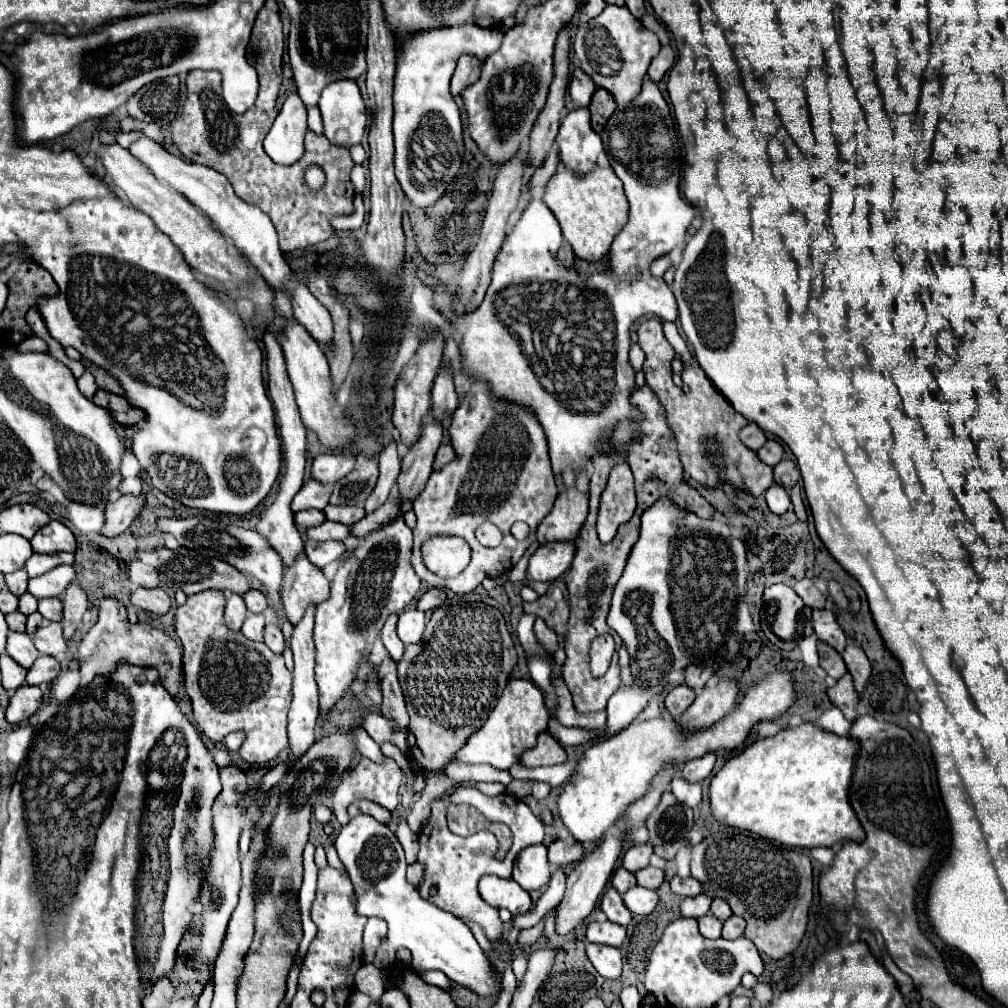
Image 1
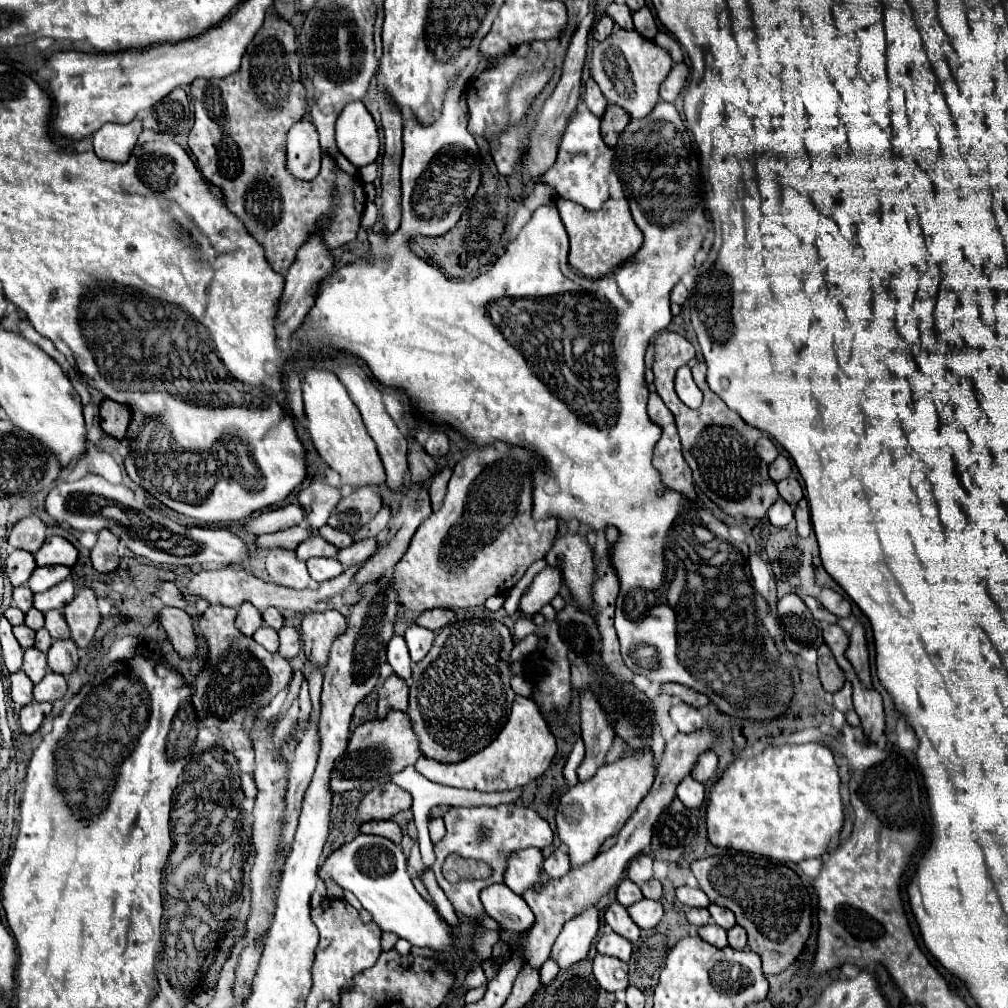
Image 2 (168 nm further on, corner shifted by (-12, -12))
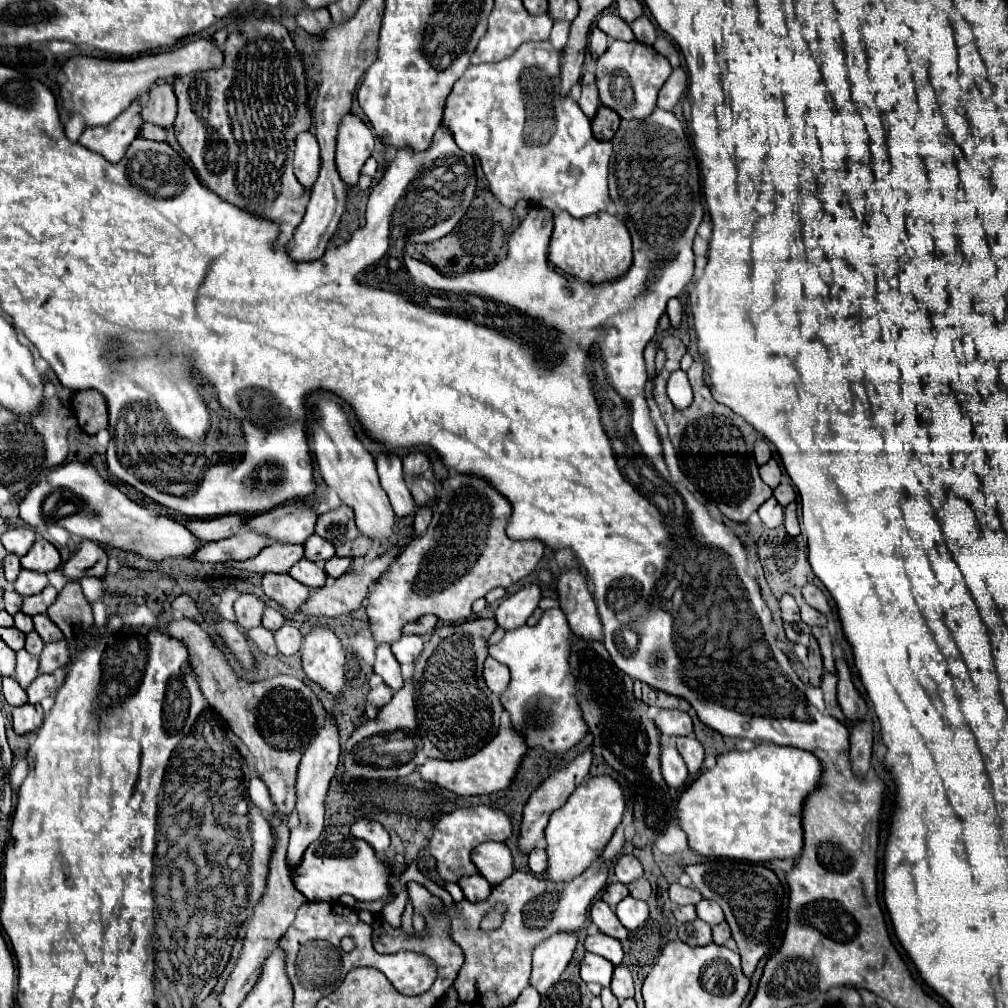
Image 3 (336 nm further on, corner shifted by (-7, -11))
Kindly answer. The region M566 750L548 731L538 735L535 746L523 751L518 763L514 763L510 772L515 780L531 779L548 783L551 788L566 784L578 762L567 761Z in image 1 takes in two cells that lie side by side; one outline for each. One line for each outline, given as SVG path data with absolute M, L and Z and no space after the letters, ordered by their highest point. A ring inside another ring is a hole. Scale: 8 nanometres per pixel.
M548 731L538 735L535 746L523 751L519 762L527 768L552 766L567 761L566 750Z
M569 759L563 764L527 768L518 761L510 768L510 772L515 780L531 779L531 781L548 783L551 788L556 788L566 784L572 773L575 772L576 765L578 765L576 760Z

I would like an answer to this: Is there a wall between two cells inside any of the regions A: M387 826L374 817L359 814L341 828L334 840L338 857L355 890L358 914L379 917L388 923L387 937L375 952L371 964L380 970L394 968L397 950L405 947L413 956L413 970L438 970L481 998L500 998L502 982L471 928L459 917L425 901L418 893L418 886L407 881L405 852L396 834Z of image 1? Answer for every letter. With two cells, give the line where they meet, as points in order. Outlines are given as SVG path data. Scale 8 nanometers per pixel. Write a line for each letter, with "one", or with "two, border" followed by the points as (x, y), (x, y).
A: one

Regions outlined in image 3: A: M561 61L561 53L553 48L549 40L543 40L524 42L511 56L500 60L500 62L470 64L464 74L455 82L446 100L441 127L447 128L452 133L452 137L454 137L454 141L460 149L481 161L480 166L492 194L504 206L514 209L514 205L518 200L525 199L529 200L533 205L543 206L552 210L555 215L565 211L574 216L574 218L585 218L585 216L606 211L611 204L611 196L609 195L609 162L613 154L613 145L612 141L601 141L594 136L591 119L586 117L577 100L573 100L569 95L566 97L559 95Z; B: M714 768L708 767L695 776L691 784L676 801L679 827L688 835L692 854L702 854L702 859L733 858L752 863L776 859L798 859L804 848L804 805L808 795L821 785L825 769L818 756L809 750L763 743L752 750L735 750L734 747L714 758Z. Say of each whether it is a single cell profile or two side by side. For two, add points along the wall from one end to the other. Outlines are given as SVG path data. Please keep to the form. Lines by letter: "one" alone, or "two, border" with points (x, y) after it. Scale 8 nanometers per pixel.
A: one
B: one

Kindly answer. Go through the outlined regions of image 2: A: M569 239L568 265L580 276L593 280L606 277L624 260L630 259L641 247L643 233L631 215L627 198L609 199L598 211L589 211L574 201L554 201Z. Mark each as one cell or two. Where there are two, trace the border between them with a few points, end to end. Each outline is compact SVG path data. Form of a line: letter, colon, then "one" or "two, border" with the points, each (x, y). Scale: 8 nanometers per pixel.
A: one

